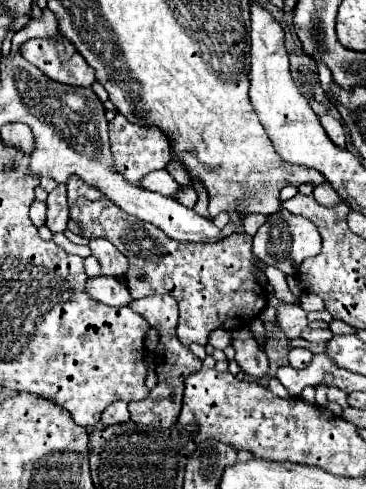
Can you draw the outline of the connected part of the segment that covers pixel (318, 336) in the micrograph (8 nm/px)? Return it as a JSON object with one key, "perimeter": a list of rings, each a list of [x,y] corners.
{"perimeter":[[[311,329],[309,333],[307,331],[301,333],[301,337],[311,343],[327,343],[333,337],[333,333],[329,329]]]}

